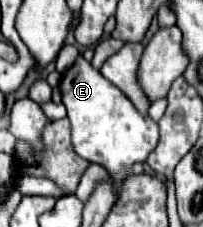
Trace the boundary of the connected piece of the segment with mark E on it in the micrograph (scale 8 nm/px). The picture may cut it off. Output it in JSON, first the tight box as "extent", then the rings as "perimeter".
{"extent":[60,55,158,195],"perimeter":[[[80,55],[78,61],[62,75],[60,81],[62,103],[68,109],[68,119],[72,125],[72,147],[90,163],[100,163],[114,179],[114,193],[120,195],[126,177],[134,163],[144,163],[150,151],[158,143],[158,123],[148,115],[140,115],[132,101],[116,89],[100,71]]]}

